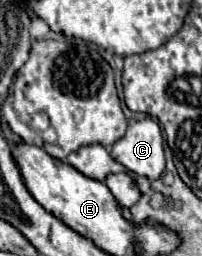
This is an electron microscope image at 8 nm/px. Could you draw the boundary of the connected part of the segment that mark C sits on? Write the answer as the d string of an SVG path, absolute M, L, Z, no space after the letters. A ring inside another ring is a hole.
M151 118L131 122L127 134L111 146L111 158L133 174L149 180L161 178L165 172L165 150L159 124Z

